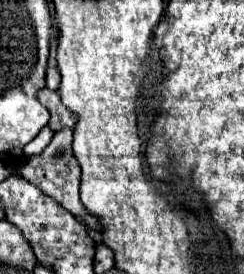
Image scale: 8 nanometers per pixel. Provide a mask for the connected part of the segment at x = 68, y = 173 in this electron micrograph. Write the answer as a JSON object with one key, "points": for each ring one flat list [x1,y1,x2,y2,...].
{"points":[[66,127,64,131,58,131,52,137,50,145,40,155,28,157,22,163,20,173,22,173,24,179,28,179,36,187,40,187,46,195,50,195,52,199,56,199,74,217,80,217,86,227,90,227,90,229,96,229,98,227,98,231,100,231,100,219,96,215,90,215,90,211,86,211,86,207,80,201,80,193,78,193,78,189,80,189,80,165,74,159,74,153,72,153,72,129]]}

